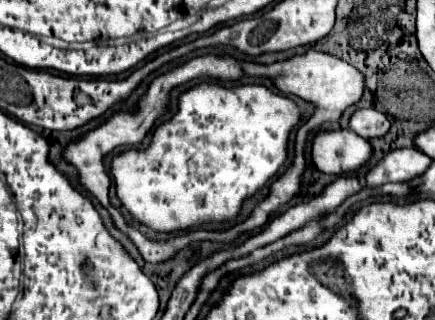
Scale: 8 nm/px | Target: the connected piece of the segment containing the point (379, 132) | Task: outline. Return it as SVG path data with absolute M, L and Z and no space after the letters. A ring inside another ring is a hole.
M358 109L350 119L350 129L364 139L384 137L390 131L390 121L376 109Z

